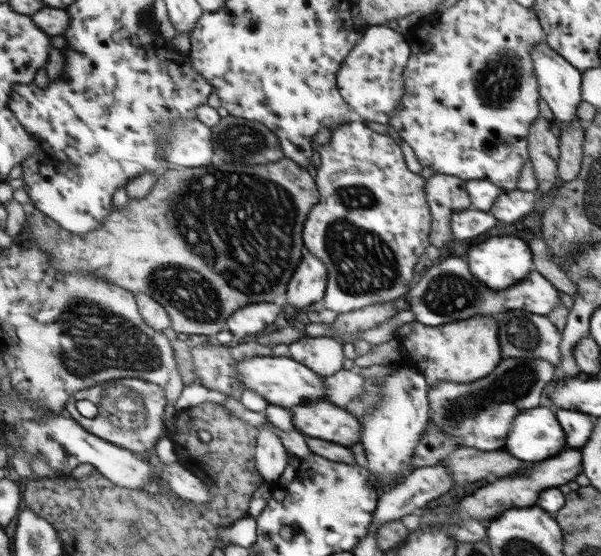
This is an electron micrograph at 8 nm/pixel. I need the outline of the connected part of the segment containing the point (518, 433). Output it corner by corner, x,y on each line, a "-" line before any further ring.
545,403
522,411
512,424
510,434
513,436
508,436
507,442
511,456
517,456
517,460
539,462
565,448
565,434

